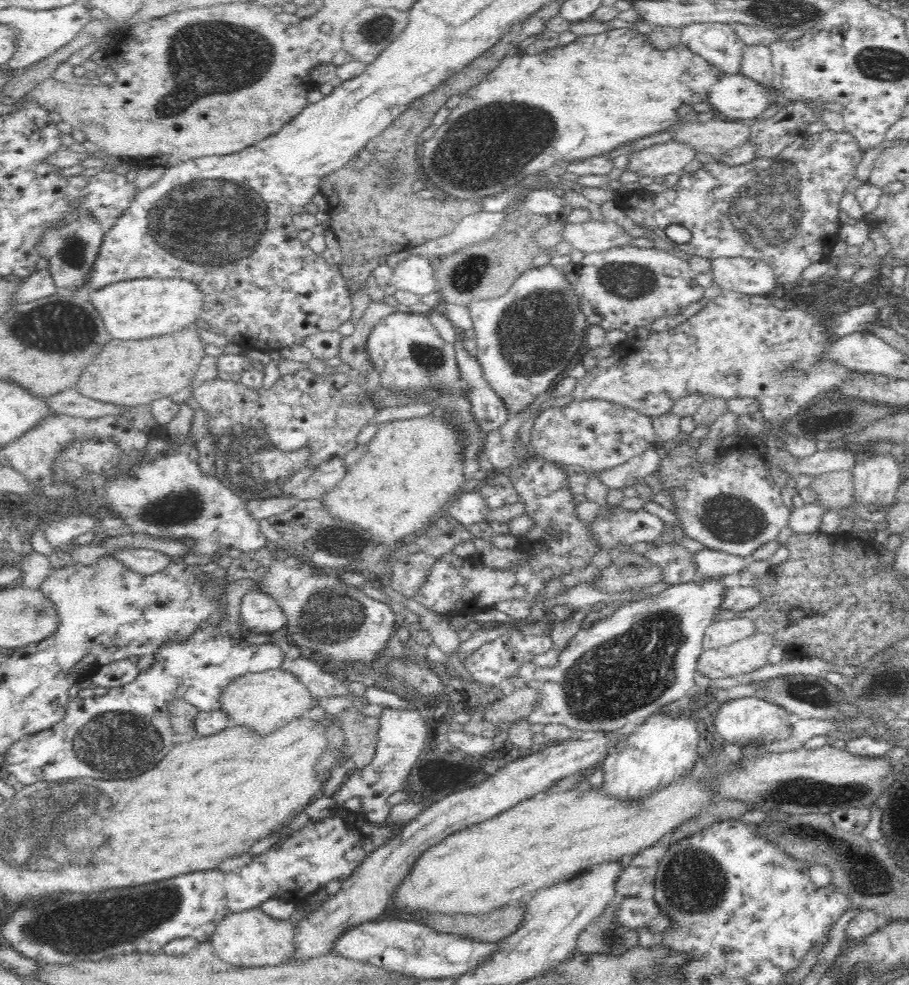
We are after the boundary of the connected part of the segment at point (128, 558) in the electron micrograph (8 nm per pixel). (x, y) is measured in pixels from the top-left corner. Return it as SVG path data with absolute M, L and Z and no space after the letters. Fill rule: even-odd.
M142 547L124 548L116 550L116 552L110 552L108 555L116 557L126 567L143 575L162 572L173 563L170 555L159 550Z

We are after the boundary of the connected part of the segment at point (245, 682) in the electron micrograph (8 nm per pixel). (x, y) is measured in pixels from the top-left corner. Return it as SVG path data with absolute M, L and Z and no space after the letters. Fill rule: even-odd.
M280 668L236 677L221 692L219 703L227 714L228 728L247 726L250 731L266 736L304 716L315 705L315 698L294 674Z

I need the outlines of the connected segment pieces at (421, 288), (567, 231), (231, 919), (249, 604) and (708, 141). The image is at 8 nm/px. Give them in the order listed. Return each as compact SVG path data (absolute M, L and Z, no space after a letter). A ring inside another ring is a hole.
M409 256L393 269L391 284L397 290L405 290L424 296L438 292L435 281L435 262L424 256Z
M587 220L581 223L567 223L562 230L564 240L573 248L585 254L605 252L610 248L632 245L632 234L613 221Z
M260 907L225 916L210 938L213 954L223 962L240 967L272 967L286 964L296 952L294 949L295 926L290 920L268 916Z
M252 590L242 598L241 620L243 620L243 626L248 630L248 638L256 634L273 634L280 628L287 626L286 615L282 607L278 605L278 601L258 590Z
M712 119L702 123L680 123L680 127L673 132L672 139L691 146L698 153L721 157L725 152L746 144L750 138L750 123L738 124L738 121Z

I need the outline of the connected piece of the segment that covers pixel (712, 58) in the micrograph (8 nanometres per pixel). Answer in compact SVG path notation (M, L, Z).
M730 23L692 24L682 27L681 42L712 65L720 68L725 75L741 72L746 44L739 38Z

